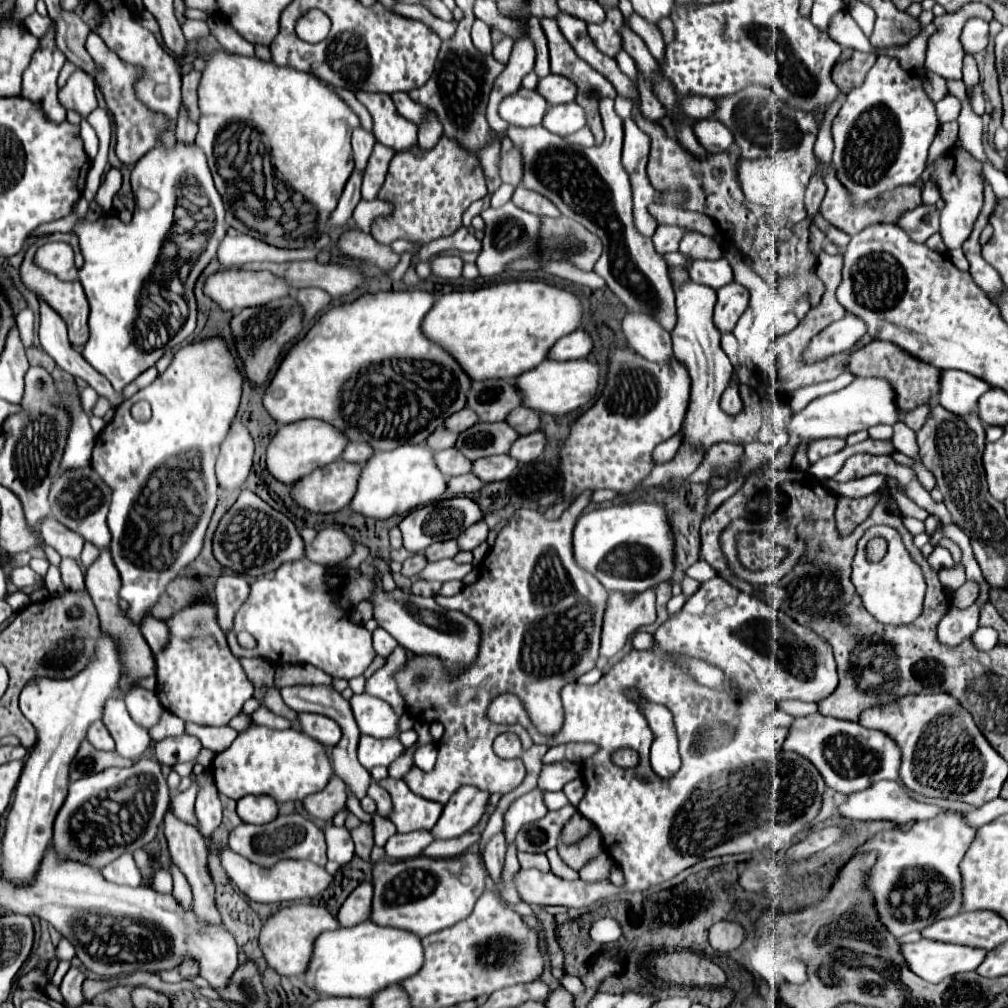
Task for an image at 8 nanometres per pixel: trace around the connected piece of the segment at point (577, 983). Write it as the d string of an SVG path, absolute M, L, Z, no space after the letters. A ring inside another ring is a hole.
M562 976L562 986L574 996L574 998L578 998L580 994L584 994L584 984L582 984L582 980L580 978L576 978L576 976Z

